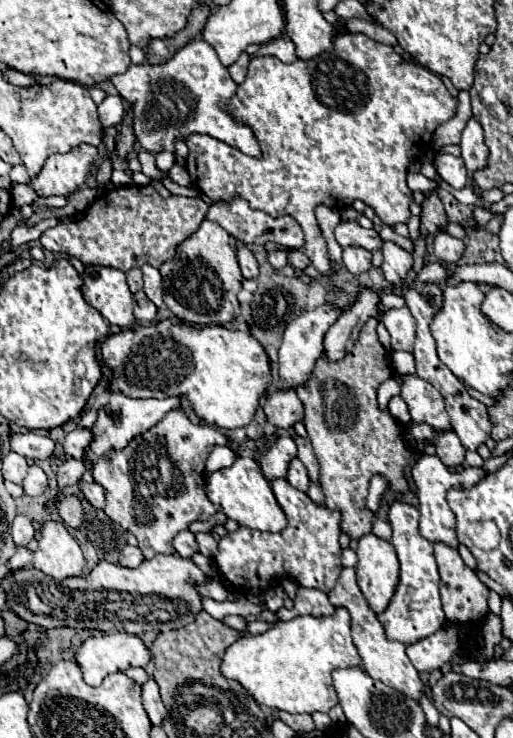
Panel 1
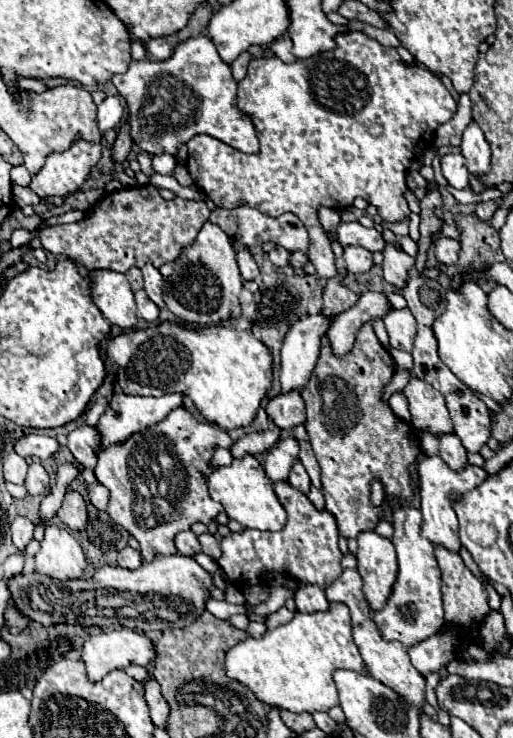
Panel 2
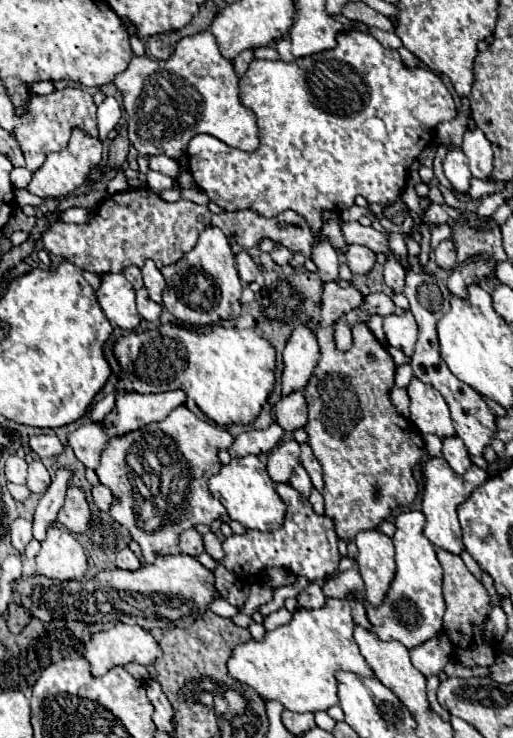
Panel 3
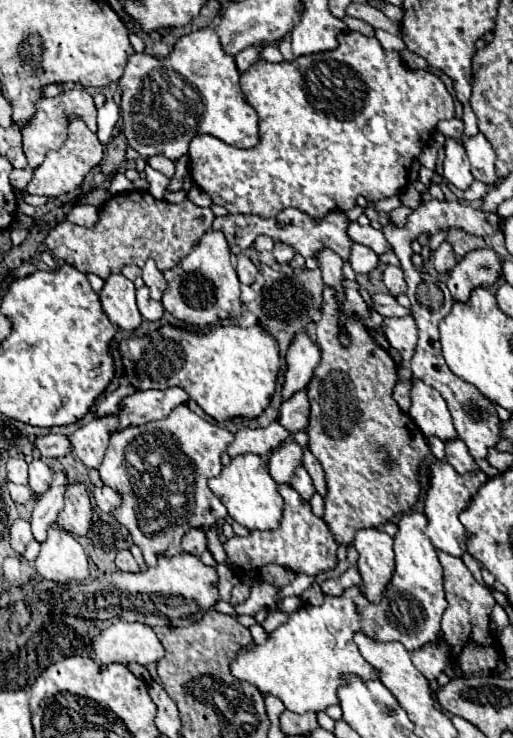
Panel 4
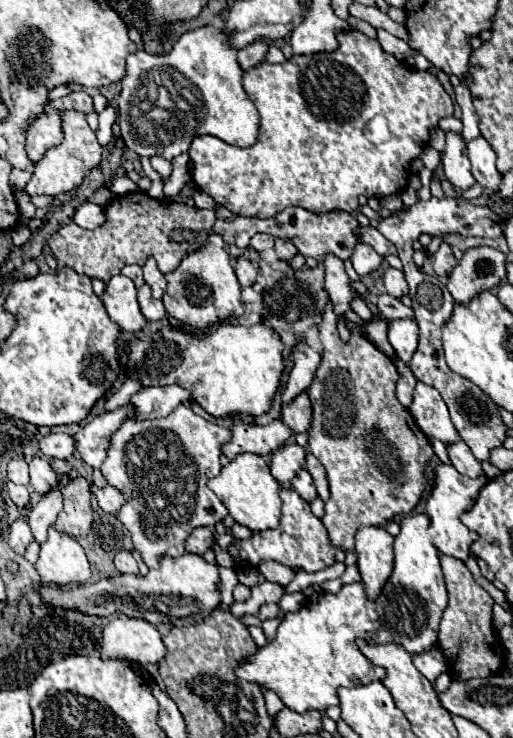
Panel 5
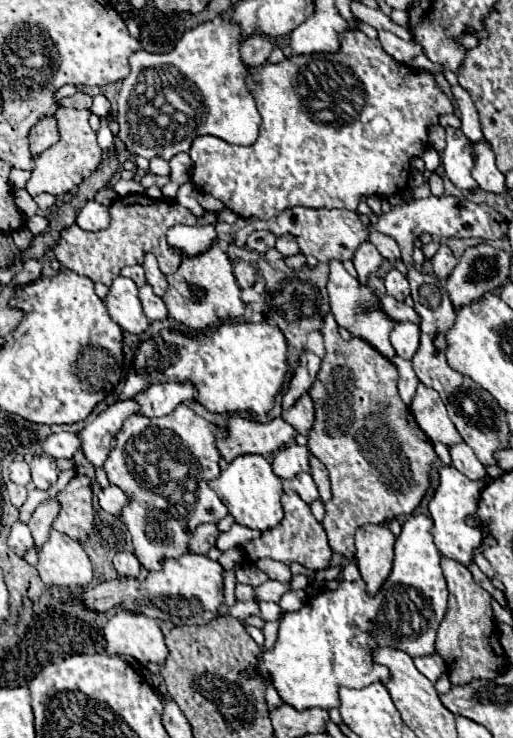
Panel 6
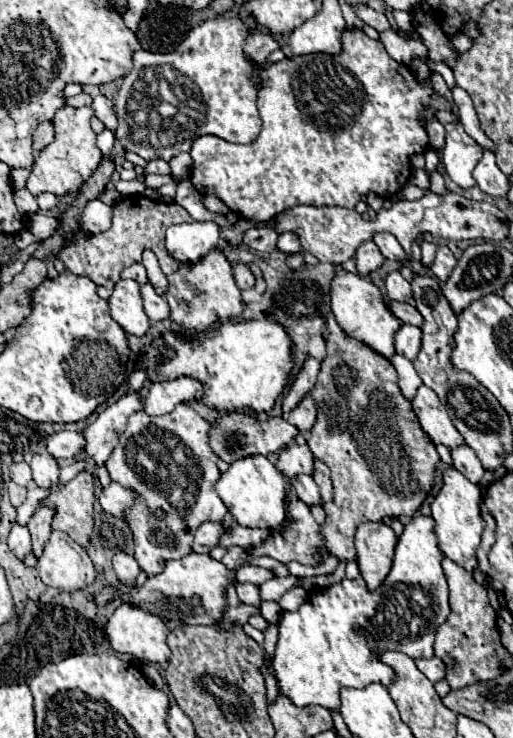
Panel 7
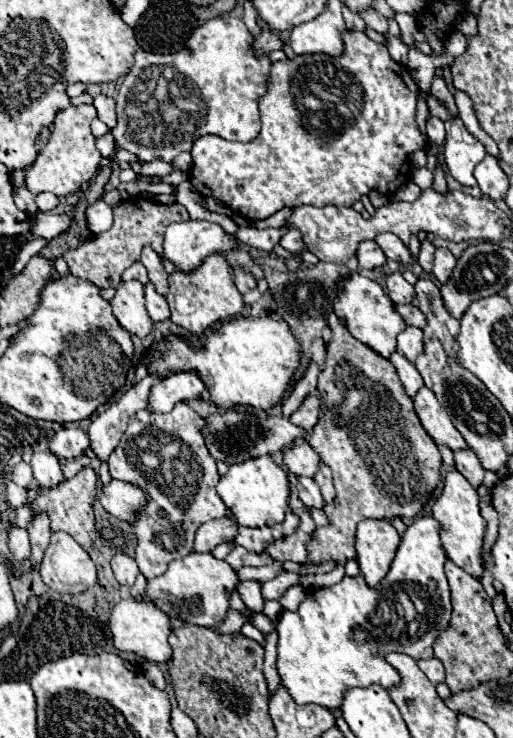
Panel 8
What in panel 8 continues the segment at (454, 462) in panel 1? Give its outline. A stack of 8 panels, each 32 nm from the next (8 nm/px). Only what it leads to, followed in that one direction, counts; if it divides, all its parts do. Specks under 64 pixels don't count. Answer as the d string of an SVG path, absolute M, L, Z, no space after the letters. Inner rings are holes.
M458 450L454 452L454 460L456 460L456 470L474 486L478 488L484 480L484 468L478 460L478 456L474 456L474 452L468 450Z

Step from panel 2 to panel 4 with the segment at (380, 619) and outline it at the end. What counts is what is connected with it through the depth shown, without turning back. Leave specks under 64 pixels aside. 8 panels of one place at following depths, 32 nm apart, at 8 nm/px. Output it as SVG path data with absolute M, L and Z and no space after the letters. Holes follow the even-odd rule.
M410 512L400 518L398 534L394 536L396 568L378 604L368 602L360 586L352 586L340 596L324 596L322 606L302 606L288 614L288 620L268 636L266 644L242 648L230 668L232 674L238 680L254 684L262 694L274 694L296 714L320 712L336 704L336 688L346 684L346 674L354 674L362 680L380 678L380 672L360 656L352 640L356 632L376 642L398 640L408 652L434 642L434 638L440 636L446 596L442 588L442 568L436 548L426 536L426 524L428 518L420 512Z

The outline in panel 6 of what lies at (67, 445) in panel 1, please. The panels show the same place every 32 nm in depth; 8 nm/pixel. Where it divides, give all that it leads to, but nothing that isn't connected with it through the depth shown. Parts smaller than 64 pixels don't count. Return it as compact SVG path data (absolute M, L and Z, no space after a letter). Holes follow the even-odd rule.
M134 398L120 400L116 404L110 404L96 416L96 420L86 424L84 430L78 432L82 440L82 452L94 466L100 468L106 462L110 450L116 444L116 432L122 428L124 420L138 410L140 404Z

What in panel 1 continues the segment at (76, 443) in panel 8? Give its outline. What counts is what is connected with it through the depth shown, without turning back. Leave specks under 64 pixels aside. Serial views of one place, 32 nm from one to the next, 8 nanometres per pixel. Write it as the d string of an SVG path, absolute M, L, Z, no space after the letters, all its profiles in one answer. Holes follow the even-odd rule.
M32 432L14 434L10 444L12 444L12 450L18 452L20 456L24 456L24 458L38 458L38 460L50 458L54 448L56 448L56 442L52 438L38 436L38 434L32 434Z

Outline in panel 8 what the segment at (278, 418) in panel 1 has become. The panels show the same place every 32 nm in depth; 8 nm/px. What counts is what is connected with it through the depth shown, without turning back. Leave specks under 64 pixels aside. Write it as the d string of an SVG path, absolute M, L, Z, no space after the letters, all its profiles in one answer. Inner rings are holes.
M310 394L302 402L302 406L290 416L290 422L298 424L298 426L302 426L302 428L306 428L310 432L314 428L314 424L318 422L318 414L320 414L320 398Z

